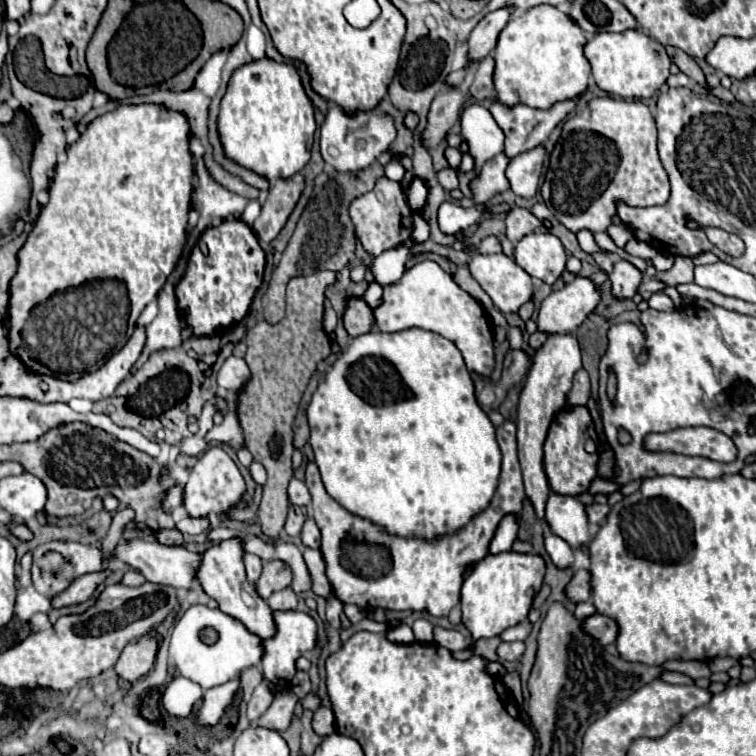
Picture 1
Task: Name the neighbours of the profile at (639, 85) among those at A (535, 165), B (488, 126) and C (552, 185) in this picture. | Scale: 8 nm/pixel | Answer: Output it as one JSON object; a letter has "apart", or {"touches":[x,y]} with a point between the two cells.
{"A":"apart","B":"apart","C":{"touches":[627,99]}}

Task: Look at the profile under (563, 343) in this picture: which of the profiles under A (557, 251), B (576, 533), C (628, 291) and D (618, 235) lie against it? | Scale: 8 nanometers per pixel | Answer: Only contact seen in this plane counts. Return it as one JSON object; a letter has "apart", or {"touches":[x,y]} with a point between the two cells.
{"A":"apart","B":{"touches":[551,527]},"C":"apart","D":"apart"}

